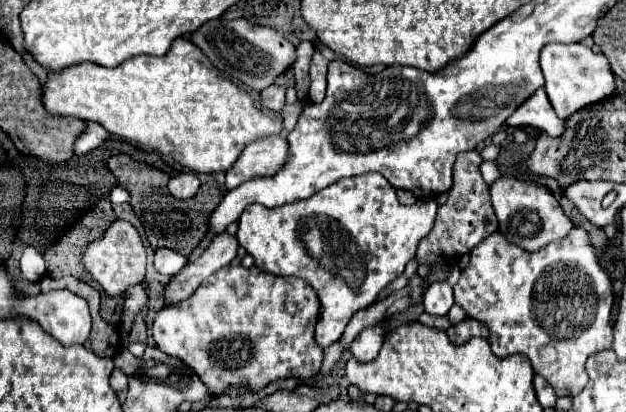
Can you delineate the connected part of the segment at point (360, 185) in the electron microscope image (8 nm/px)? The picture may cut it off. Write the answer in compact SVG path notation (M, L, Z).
M360 174L338 180L336 184L320 190L308 200L298 204L286 204L280 208L264 208L262 204L250 204L240 220L236 238L240 246L254 256L256 266L276 276L296 276L306 280L320 298L320 316L316 322L316 342L322 348L334 344L354 312L368 308L376 302L380 290L404 272L404 266L414 258L418 242L432 230L436 218L436 200L418 200L416 206L402 206L396 198L396 190L380 174Z

